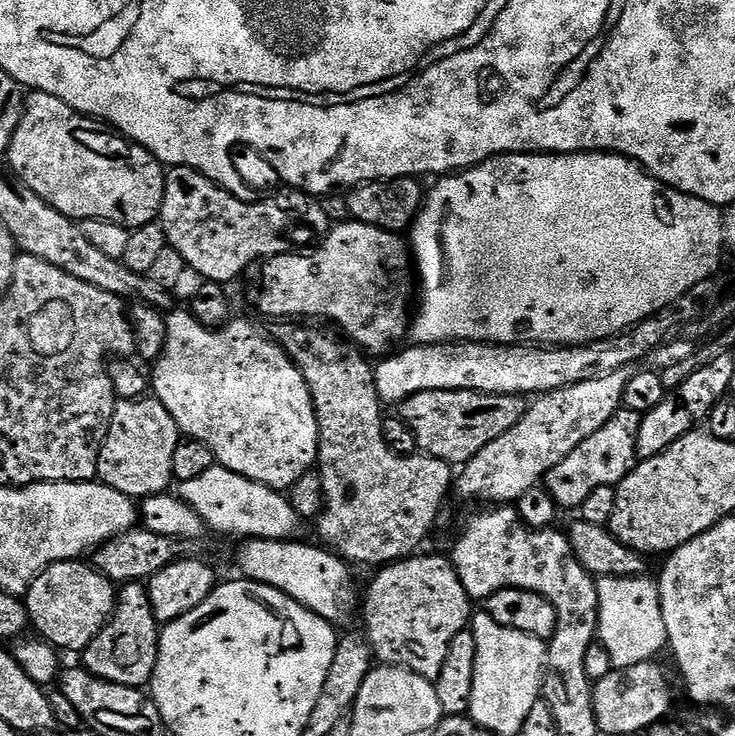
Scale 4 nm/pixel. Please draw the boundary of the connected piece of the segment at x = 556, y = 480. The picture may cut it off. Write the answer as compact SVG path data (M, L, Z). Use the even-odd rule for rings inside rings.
M626 407L620 409L598 430L598 434L590 434L578 450L570 450L558 466L554 466L546 477L546 487L548 492L556 500L557 509L572 508L578 510L598 486L613 486L623 482L632 473L638 461L636 459L636 447L638 446L638 430L640 429L641 413L630 410Z

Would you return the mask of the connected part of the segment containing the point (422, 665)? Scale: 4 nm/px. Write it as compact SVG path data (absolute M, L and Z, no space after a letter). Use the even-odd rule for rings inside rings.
M413 554L403 560L395 561L391 564L383 565L379 569L380 572L372 580L372 585L368 588L368 593L362 596L362 620L364 616L364 628L366 639L372 645L372 655L381 665L395 664L408 668L412 672L417 672L426 679L435 681L438 674L442 670L442 662L446 662L446 650L450 650L450 642L454 642L454 638L458 638L458 634L465 631L469 627L470 621L474 615L474 602L466 594L466 586L462 586L462 582L458 578L455 568L452 567L452 561L447 555L444 556L420 556L421 554Z

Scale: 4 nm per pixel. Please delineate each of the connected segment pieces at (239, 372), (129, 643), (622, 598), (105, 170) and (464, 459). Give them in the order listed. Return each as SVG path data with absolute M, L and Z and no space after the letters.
M191 311L175 312L171 313L173 316L167 317L168 339L164 342L162 355L155 361L155 364L157 363L156 369L150 372L150 388L155 399L160 400L162 406L166 406L166 410L170 410L174 422L185 437L201 440L206 442L206 446L210 446L219 467L230 470L239 476L250 478L259 484L265 484L268 488L291 490L294 482L298 482L298 478L302 478L302 474L313 471L320 454L320 431L318 430L318 418L314 410L314 402L302 374L296 369L295 362L289 356L284 355L284 349L276 343L275 339L268 337L267 340L248 320L233 318L222 328L207 328L202 322L196 320Z
M133 582L123 585L116 593L116 609L112 611L112 618L107 626L100 631L90 642L90 646L82 653L82 666L98 678L108 682L114 682L118 686L130 686L143 689L151 685L152 675L158 662L158 650L160 649L161 625L157 624L152 607L148 601L148 589L143 583Z
M602 576L596 580L596 589L600 595L600 630L598 643L606 646L612 659L613 668L638 666L638 662L655 661L660 651L668 648L666 622L662 622L660 605L660 585L655 579L643 576Z
M35 90L27 93L24 112L20 115L18 130L14 130L6 159L9 166L16 171L15 179L19 183L28 191L38 194L38 198L42 198L50 206L54 206L54 210L74 221L109 220L131 230L153 223L160 215L164 197L165 165L135 140L129 140L115 130L98 126L95 119L75 112L57 96Z
M434 390L407 396L398 406L400 419L405 420L416 439L416 447L421 453L444 460L453 466L463 466L468 463L482 446L490 446L494 438L502 438L510 426L518 426L518 422L526 414L529 401L522 396L507 396L506 394L486 394L470 390Z

